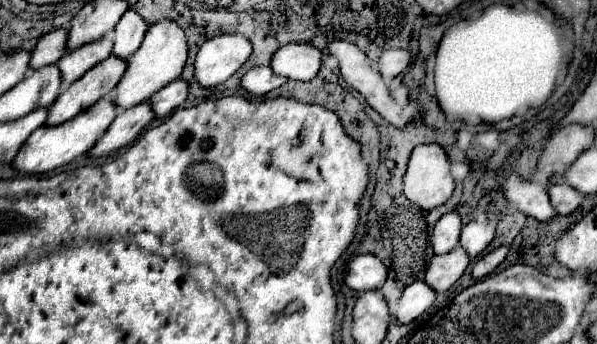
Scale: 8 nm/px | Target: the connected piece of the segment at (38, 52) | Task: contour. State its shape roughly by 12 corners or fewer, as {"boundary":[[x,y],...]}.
{"boundary":[[64,28],[42,36],[30,68],[56,64],[66,54]]}

